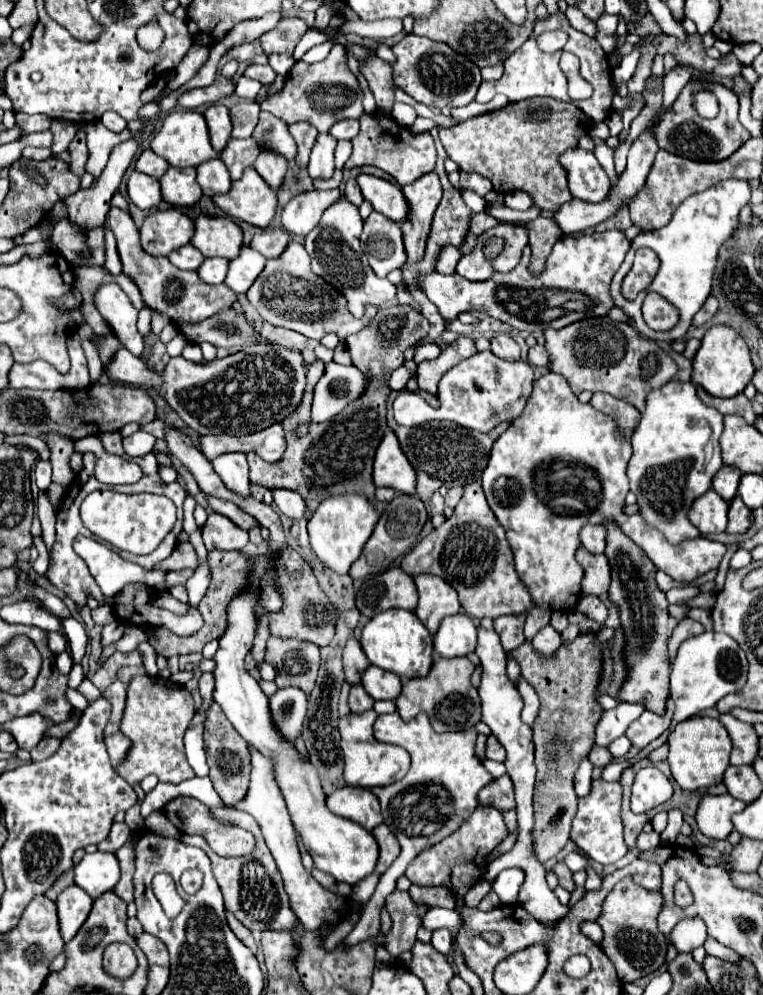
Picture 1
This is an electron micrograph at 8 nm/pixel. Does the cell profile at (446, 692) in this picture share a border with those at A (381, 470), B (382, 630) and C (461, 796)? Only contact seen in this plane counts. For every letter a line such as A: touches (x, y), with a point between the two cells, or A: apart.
A: apart
B: touches (422, 676)
C: touches (431, 723)

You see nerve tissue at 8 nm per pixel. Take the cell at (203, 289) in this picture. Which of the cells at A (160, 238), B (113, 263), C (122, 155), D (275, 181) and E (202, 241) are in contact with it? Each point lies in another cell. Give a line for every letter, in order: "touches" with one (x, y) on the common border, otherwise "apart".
A: touches (146, 251)
B: touches (116, 246)
C: touches (107, 215)
D: apart
E: apart

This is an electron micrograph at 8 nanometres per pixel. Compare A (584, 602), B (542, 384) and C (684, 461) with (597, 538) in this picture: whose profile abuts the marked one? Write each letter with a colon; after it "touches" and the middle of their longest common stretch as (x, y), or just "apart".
A: apart
B: touches (582, 526)
C: apart

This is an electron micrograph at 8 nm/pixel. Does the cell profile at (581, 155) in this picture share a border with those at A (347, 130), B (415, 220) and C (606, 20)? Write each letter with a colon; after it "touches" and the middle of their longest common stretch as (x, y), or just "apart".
A: apart
B: apart
C: apart

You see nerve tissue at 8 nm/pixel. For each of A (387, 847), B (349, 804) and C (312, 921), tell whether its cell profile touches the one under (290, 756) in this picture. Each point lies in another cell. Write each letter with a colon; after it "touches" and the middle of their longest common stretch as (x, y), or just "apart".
A: touches (378, 850)
B: touches (345, 817)
C: touches (278, 787)

